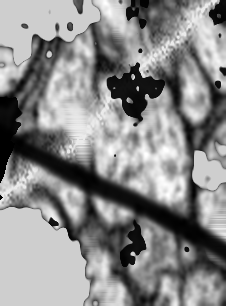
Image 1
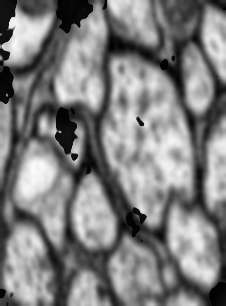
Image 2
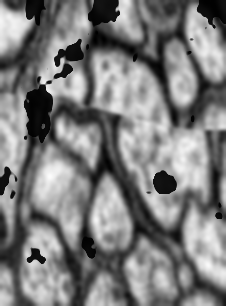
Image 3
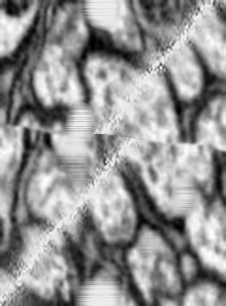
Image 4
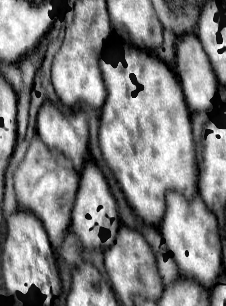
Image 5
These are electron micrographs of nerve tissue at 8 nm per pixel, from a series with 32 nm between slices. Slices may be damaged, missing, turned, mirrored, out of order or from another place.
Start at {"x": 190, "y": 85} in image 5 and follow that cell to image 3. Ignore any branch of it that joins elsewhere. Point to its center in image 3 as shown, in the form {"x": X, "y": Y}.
{"x": 183, "y": 82}

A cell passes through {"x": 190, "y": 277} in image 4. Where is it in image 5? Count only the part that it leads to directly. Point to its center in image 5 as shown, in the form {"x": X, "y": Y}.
{"x": 167, "y": 267}

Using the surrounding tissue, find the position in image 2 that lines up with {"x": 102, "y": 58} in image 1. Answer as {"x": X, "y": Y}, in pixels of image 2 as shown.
{"x": 114, "y": 40}

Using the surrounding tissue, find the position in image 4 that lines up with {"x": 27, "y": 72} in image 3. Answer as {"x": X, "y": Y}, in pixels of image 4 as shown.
{"x": 23, "y": 79}

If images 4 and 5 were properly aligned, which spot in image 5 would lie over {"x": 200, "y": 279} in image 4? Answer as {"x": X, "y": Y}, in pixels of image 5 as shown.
{"x": 180, "y": 283}

